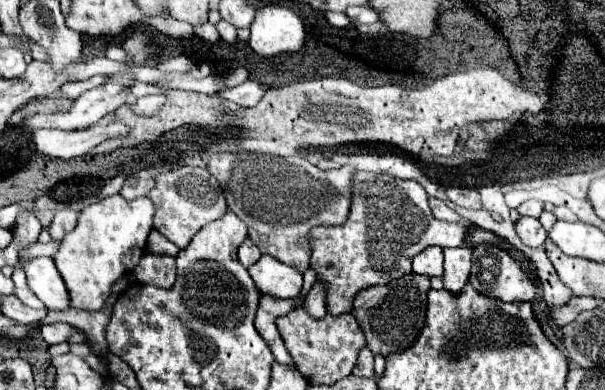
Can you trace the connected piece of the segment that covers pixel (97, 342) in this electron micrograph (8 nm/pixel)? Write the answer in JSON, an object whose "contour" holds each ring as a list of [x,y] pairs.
{"contour":[[[64,309],[64,311],[50,311],[46,319],[42,319],[42,323],[56,323],[56,321],[62,321],[62,323],[68,323],[68,325],[74,325],[78,329],[82,329],[90,339],[92,339],[92,351],[100,355],[102,349],[106,349],[106,339],[104,339],[104,331],[106,331],[106,325],[108,325],[108,319],[110,319],[110,311],[108,309],[100,309],[100,311],[78,311],[78,309]]]}

